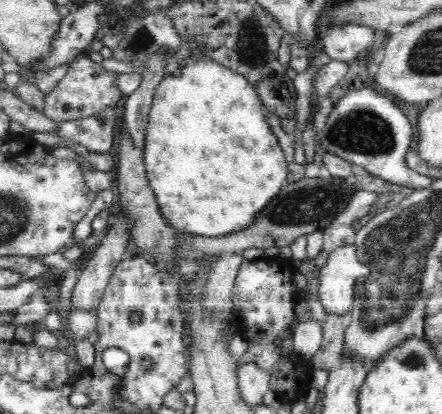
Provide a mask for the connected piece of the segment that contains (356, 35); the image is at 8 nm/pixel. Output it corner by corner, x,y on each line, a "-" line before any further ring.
334,25
322,34
323,52
332,60
352,61
360,51
368,50
373,45
378,33
362,25

